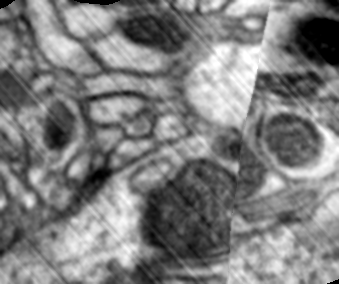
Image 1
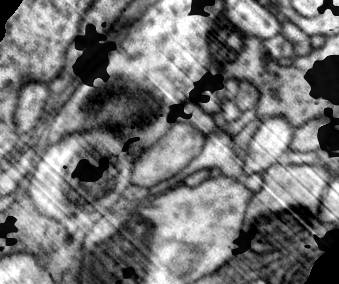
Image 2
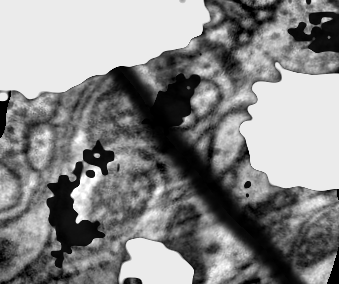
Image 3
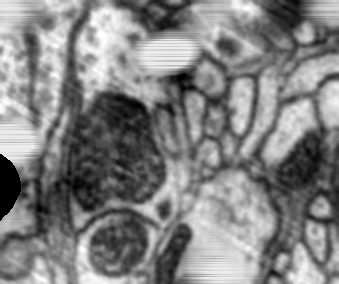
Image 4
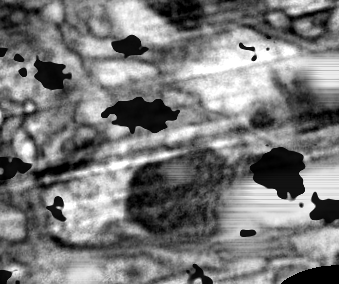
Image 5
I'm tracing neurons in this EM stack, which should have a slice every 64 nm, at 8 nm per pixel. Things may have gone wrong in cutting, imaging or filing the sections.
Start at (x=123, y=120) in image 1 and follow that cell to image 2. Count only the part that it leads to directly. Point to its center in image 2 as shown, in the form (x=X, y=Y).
(x=273, y=137)

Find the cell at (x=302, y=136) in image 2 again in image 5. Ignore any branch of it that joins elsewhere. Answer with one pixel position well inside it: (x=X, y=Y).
(x=88, y=46)

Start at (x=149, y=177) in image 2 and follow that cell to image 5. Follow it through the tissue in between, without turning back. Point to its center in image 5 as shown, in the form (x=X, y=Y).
(x=177, y=135)

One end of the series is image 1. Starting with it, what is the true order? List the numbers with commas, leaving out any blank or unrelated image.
1, 4, 5, 3, 2

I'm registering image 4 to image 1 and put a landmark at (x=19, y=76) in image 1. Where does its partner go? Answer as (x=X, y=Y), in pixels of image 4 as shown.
(x=298, y=25)

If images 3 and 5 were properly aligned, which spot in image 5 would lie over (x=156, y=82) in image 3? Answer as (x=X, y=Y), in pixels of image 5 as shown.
(x=94, y=162)

